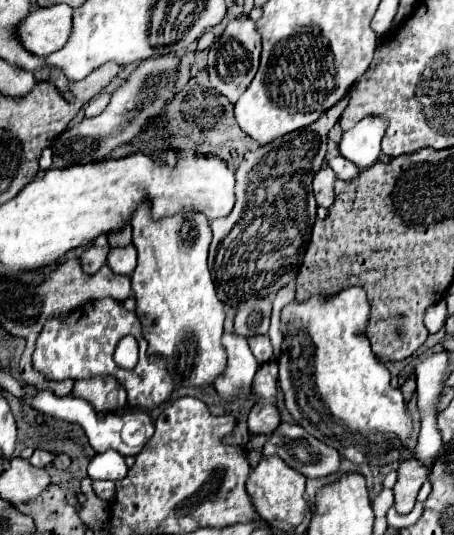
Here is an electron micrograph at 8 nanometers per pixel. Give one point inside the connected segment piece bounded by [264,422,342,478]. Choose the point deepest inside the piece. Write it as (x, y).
(291, 442)

